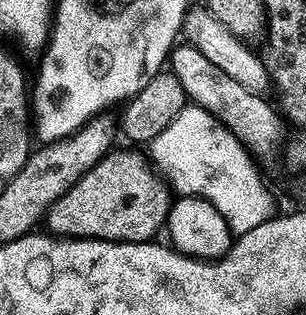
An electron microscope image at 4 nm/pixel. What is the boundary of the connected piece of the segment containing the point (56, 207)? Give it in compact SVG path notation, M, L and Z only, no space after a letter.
M113 150L81 177L61 199L52 203L46 216L47 230L56 237L112 239L115 243L146 243L157 238L168 222L168 211L174 202L173 192L143 154Z

